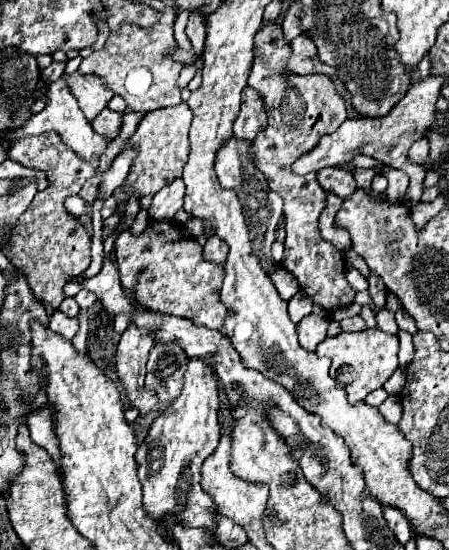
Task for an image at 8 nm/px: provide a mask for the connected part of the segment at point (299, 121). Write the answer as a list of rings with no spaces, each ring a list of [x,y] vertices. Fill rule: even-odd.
[[[274,23],[262,25],[260,33],[254,39],[254,67],[250,71],[248,77],[248,85],[254,87],[256,91],[260,91],[260,95],[264,97],[266,103],[266,111],[268,111],[268,127],[266,131],[262,131],[262,135],[258,135],[258,139],[254,141],[254,145],[250,147],[250,157],[254,161],[254,165],[266,175],[268,187],[276,193],[280,193],[280,197],[284,199],[284,225],[286,225],[286,249],[284,249],[284,257],[282,257],[282,267],[286,271],[290,271],[298,283],[300,289],[314,301],[314,305],[318,305],[320,309],[334,313],[340,307],[346,307],[350,303],[354,303],[356,291],[350,287],[350,283],[346,281],[346,273],[344,273],[344,263],[346,257],[342,251],[338,251],[332,243],[324,241],[318,229],[318,217],[326,207],[326,191],[320,187],[316,173],[308,173],[308,175],[296,175],[292,171],[292,163],[306,155],[308,151],[312,151],[318,145],[318,139],[322,135],[334,133],[342,121],[348,119],[348,111],[344,105],[344,99],[336,93],[334,83],[330,81],[330,77],[324,75],[284,75],[286,71],[286,59],[290,57],[290,47],[282,37],[282,27],[274,27]]]

